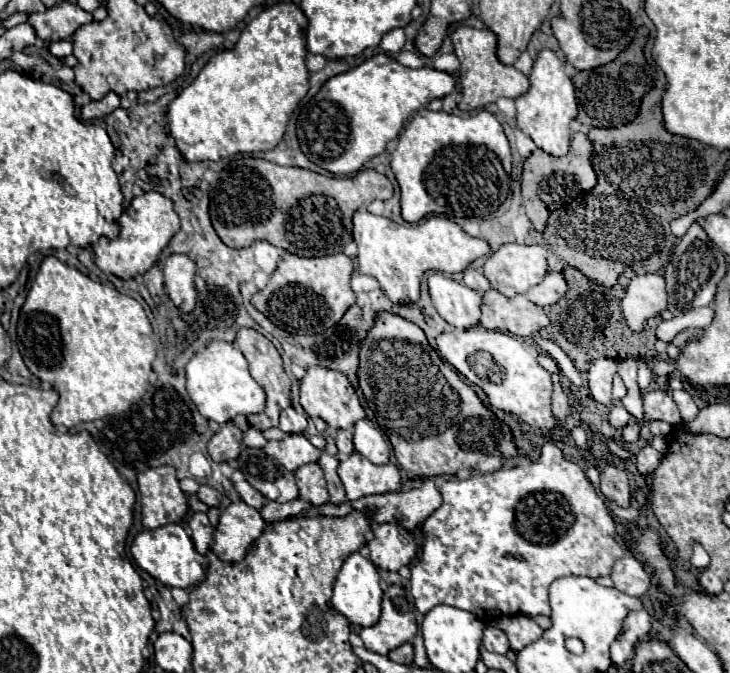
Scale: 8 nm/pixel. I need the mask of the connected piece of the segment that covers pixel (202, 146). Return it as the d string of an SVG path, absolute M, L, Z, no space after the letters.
M296 4L262 10L242 30L234 48L212 56L196 80L168 104L166 128L186 162L276 148L290 114L308 92L306 26L308 20Z

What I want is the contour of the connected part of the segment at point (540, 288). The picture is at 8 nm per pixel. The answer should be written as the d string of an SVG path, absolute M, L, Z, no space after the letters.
M546 274L546 278L526 292L528 300L532 300L536 306L550 306L558 302L558 298L566 292L566 284L560 282L554 274Z

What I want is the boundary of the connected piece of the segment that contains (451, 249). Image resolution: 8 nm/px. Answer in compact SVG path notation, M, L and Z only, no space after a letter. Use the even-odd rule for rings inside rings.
M366 208L358 210L352 218L354 222L354 242L358 246L358 270L360 274L374 276L384 294L396 302L416 302L420 300L420 282L424 272L440 270L440 272L462 272L470 262L482 258L492 251L492 244L468 236L456 222L449 218L431 216L418 224L396 224L388 218L374 216Z

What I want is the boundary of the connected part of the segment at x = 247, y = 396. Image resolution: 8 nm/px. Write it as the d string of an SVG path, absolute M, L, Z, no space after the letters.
M210 342L186 364L186 390L200 414L218 422L220 426L238 414L260 414L266 406L264 388L252 378L252 374L248 374L248 362L244 354L240 354L240 350L228 342Z

